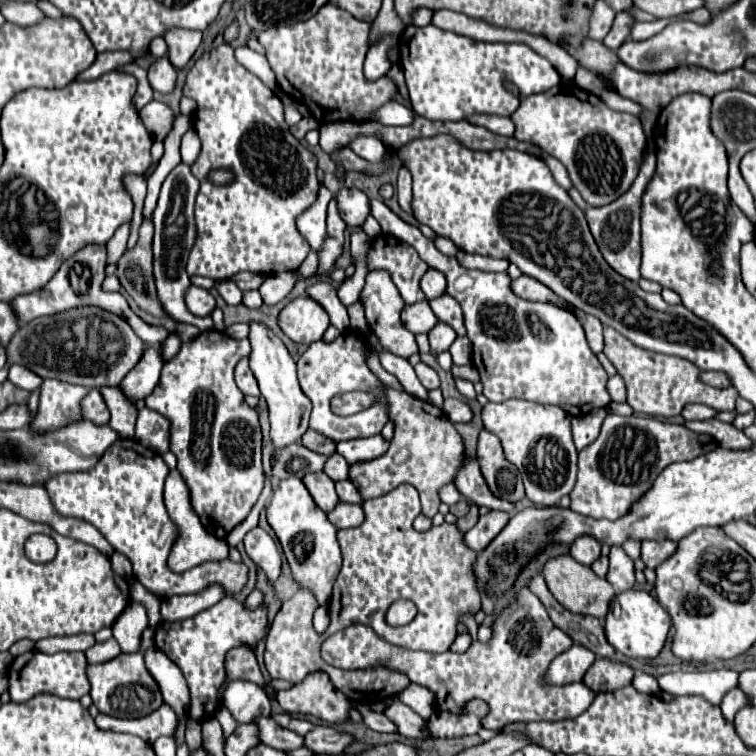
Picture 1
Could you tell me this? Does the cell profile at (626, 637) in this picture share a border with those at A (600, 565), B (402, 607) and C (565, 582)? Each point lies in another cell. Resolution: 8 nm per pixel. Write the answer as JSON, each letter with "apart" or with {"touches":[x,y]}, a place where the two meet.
{"A":"apart","B":"apart","C":{"touches":[609,605]}}

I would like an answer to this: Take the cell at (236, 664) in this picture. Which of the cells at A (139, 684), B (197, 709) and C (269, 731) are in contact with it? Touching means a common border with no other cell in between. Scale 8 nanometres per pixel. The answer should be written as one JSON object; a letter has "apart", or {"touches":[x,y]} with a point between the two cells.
{"A":"apart","B":{"touches":[228,651]},"C":"apart"}

